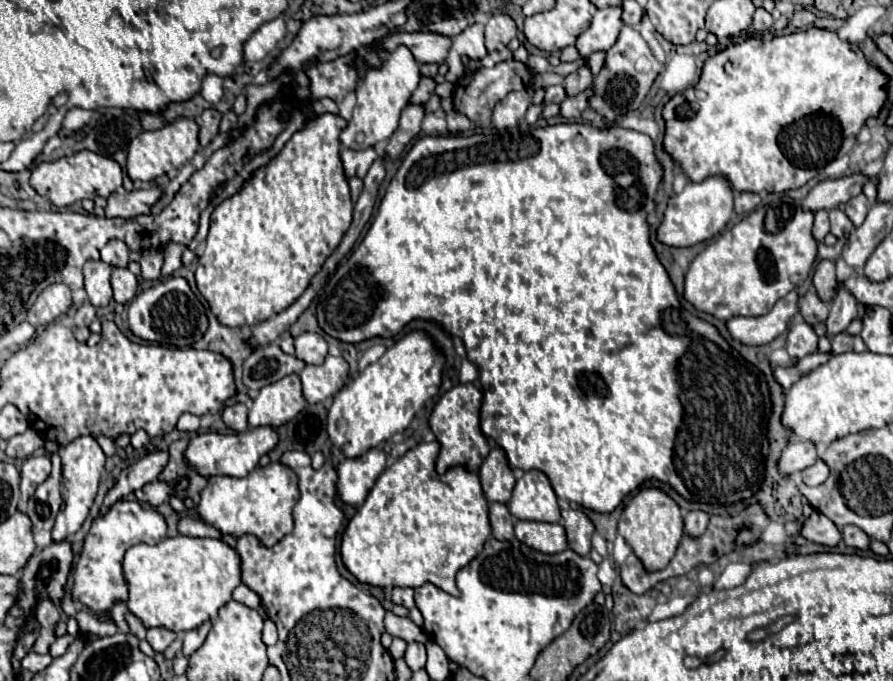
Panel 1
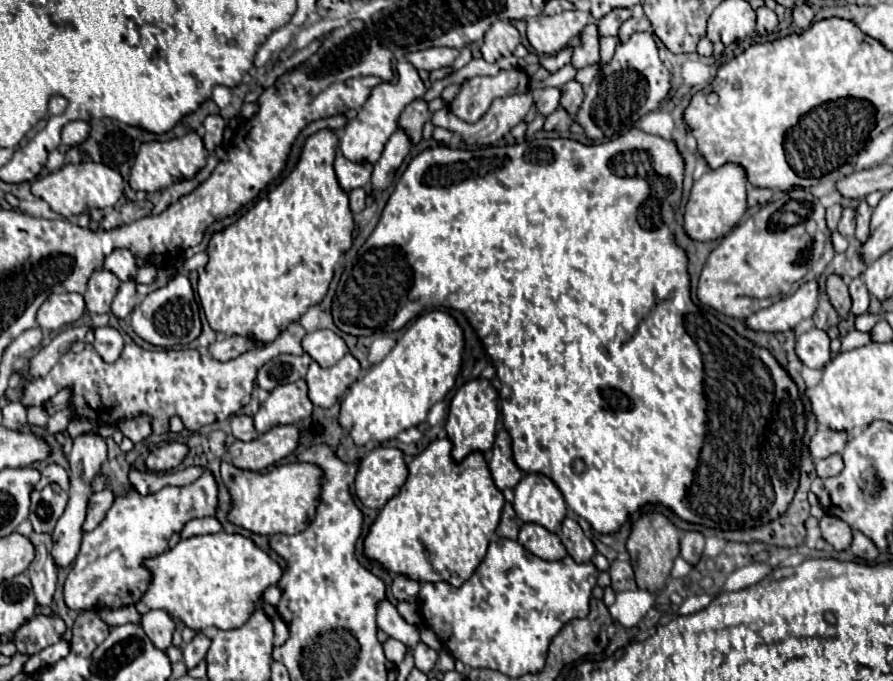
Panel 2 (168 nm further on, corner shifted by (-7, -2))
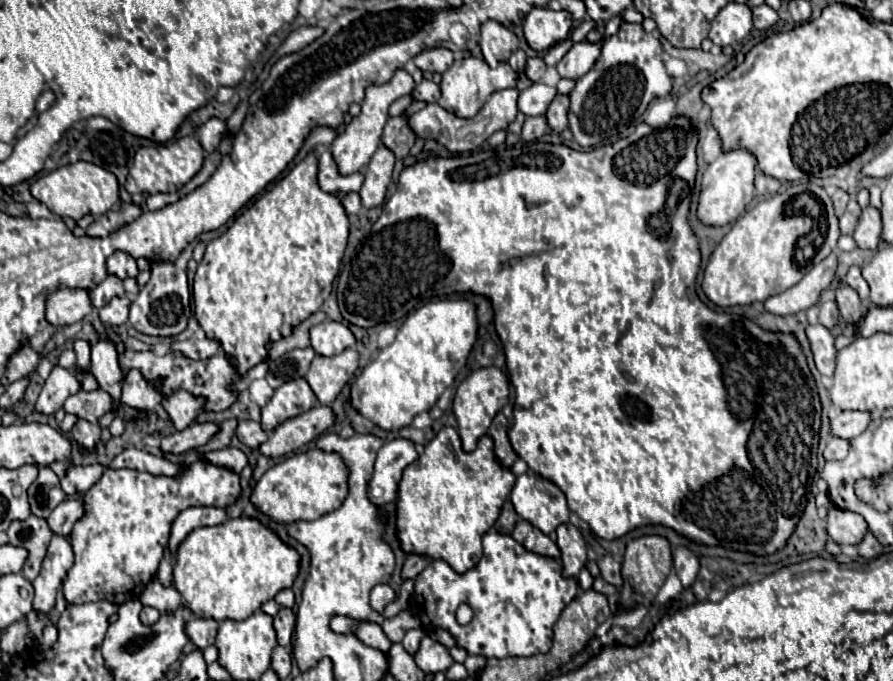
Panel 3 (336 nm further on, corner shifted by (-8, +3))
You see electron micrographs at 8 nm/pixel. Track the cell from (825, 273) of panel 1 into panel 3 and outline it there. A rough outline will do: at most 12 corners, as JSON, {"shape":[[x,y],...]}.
{"shape":[[841,285],[835,291],[839,313],[847,323],[861,319],[859,295]]}

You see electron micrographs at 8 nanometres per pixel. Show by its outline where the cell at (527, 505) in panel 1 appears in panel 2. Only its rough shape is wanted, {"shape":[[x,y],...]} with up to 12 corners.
{"shape":[[526,474],[512,502],[522,522],[558,534],[566,502],[544,474]]}

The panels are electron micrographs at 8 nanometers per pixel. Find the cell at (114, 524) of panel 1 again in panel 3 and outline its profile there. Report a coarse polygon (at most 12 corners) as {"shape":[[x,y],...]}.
{"shape":[[107,469],[69,535],[69,603],[141,597],[175,517],[227,509],[239,475]]}

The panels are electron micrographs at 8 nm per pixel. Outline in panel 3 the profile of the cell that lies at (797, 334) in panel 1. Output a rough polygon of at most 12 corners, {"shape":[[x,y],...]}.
{"shape":[[809,325],[806,335],[817,369],[831,377],[837,349],[823,325]]}

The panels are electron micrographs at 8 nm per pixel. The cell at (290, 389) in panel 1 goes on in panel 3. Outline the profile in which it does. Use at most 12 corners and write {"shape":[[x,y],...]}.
{"shape":[[299,377],[281,385],[261,409],[261,427],[317,405],[309,383]]}

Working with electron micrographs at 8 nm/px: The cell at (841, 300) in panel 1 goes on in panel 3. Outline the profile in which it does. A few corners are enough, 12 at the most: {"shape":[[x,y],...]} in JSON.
{"shape":[[859,267],[847,273],[847,285],[857,291],[861,301],[869,299],[869,285]]}

